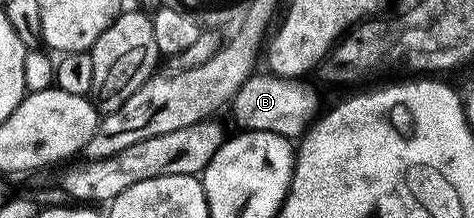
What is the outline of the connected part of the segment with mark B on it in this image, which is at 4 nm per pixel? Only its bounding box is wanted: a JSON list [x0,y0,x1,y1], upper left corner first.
[230,72,317,139]

